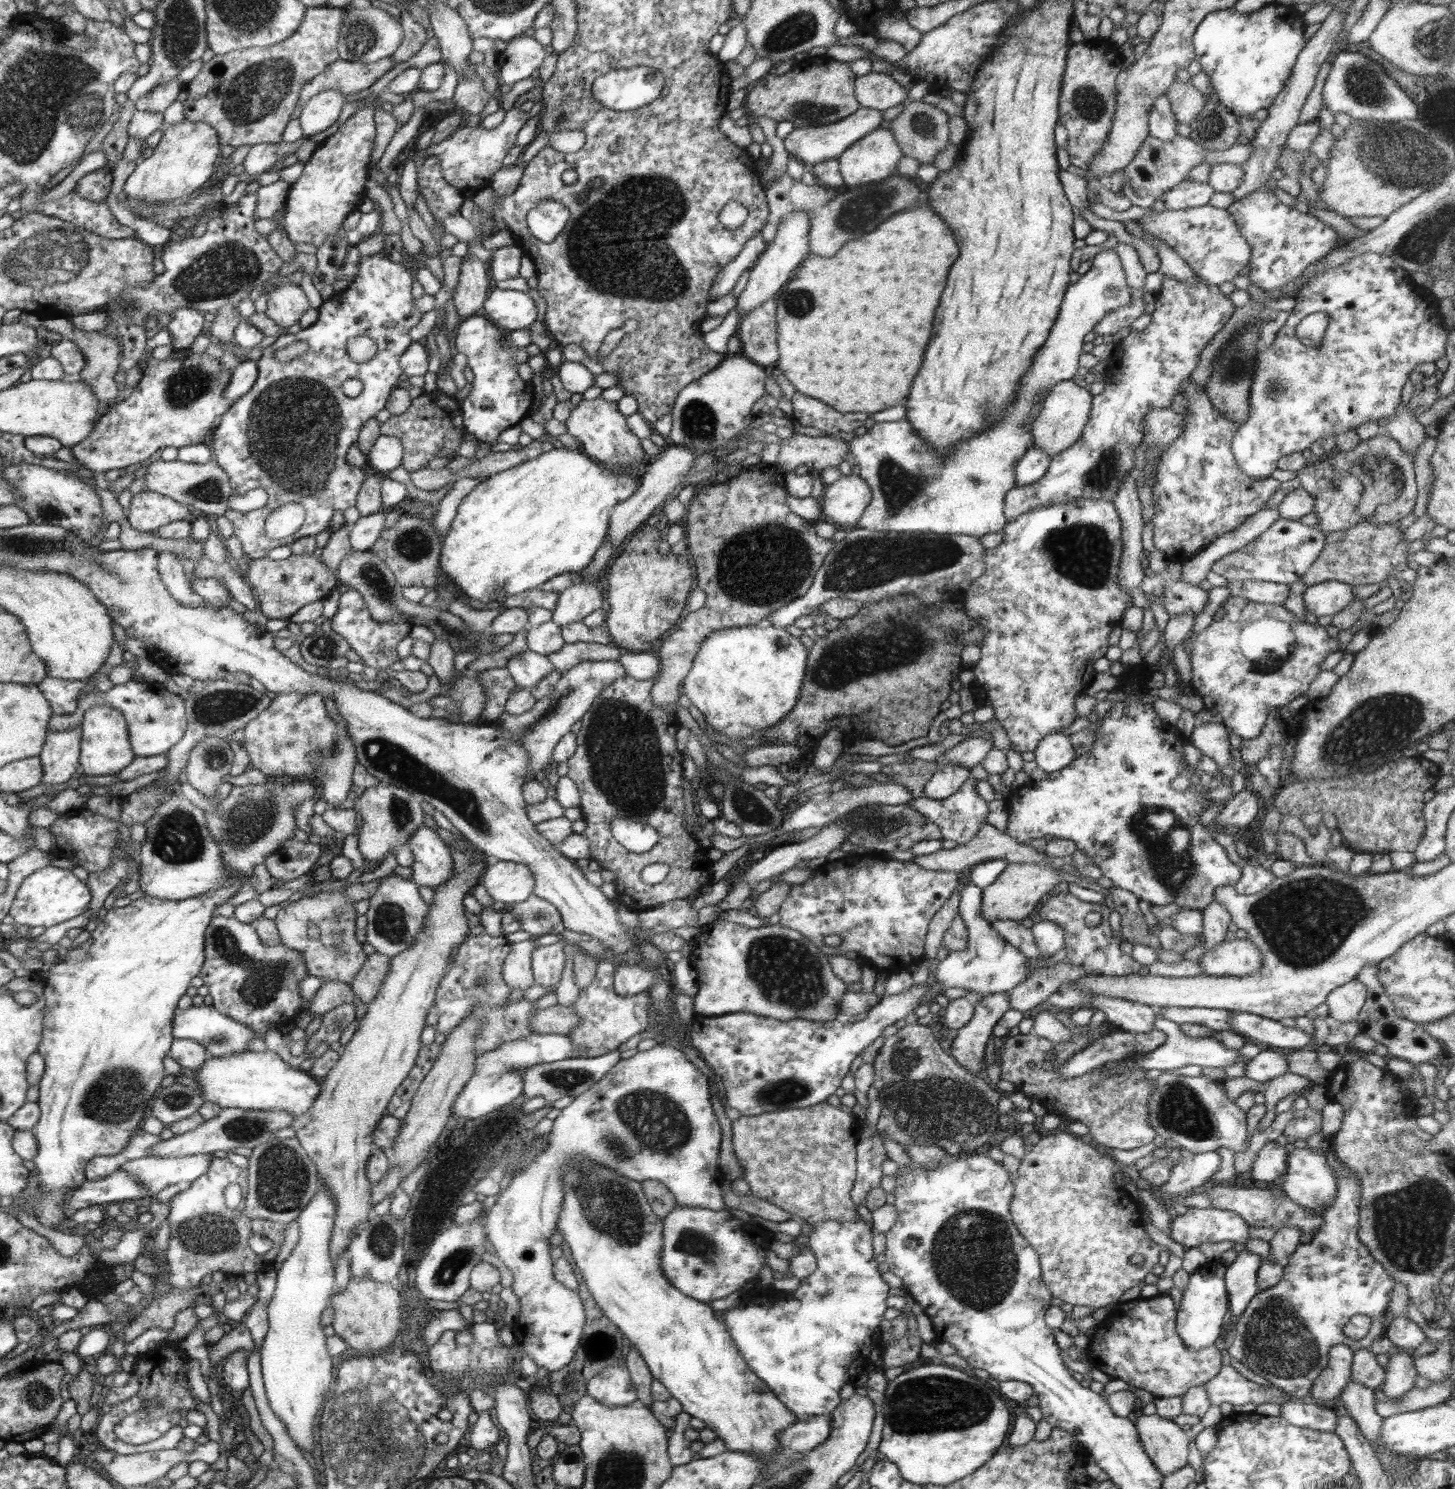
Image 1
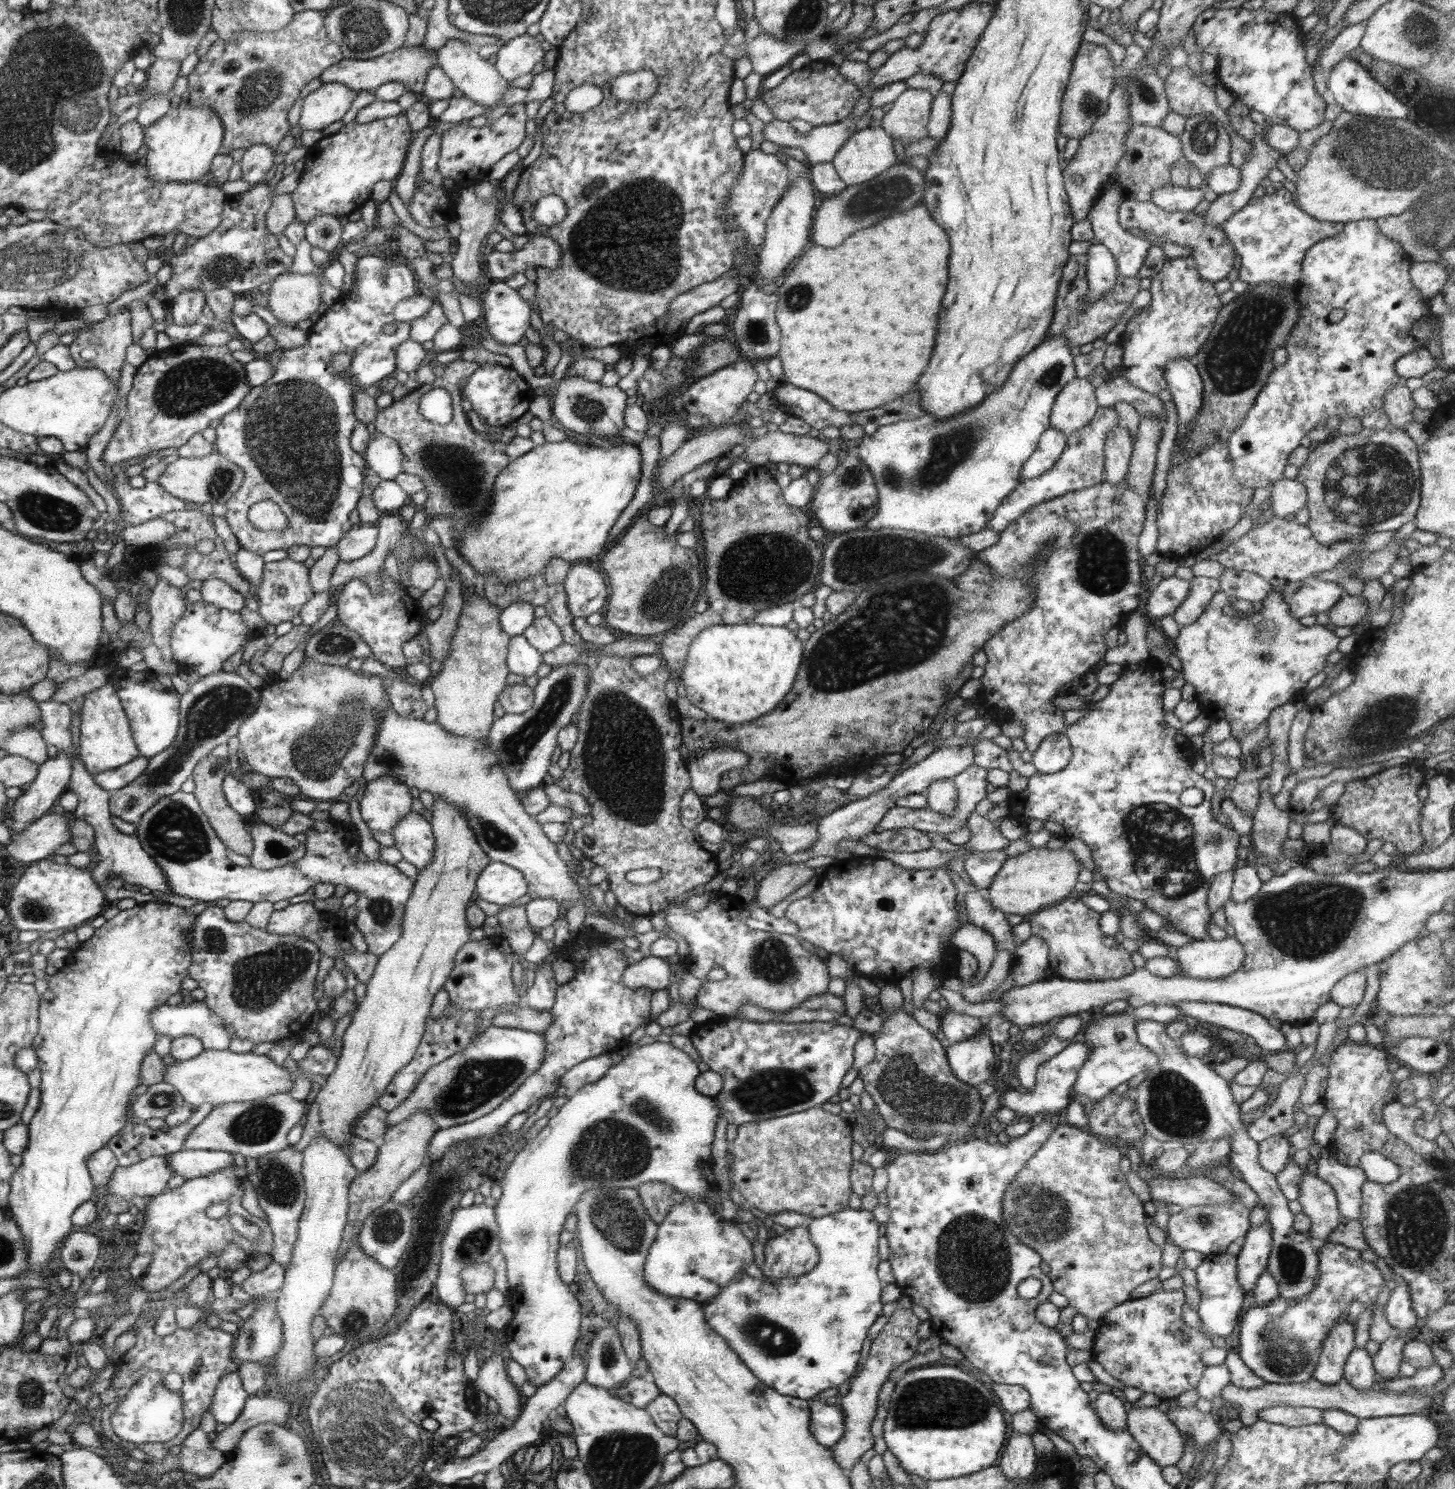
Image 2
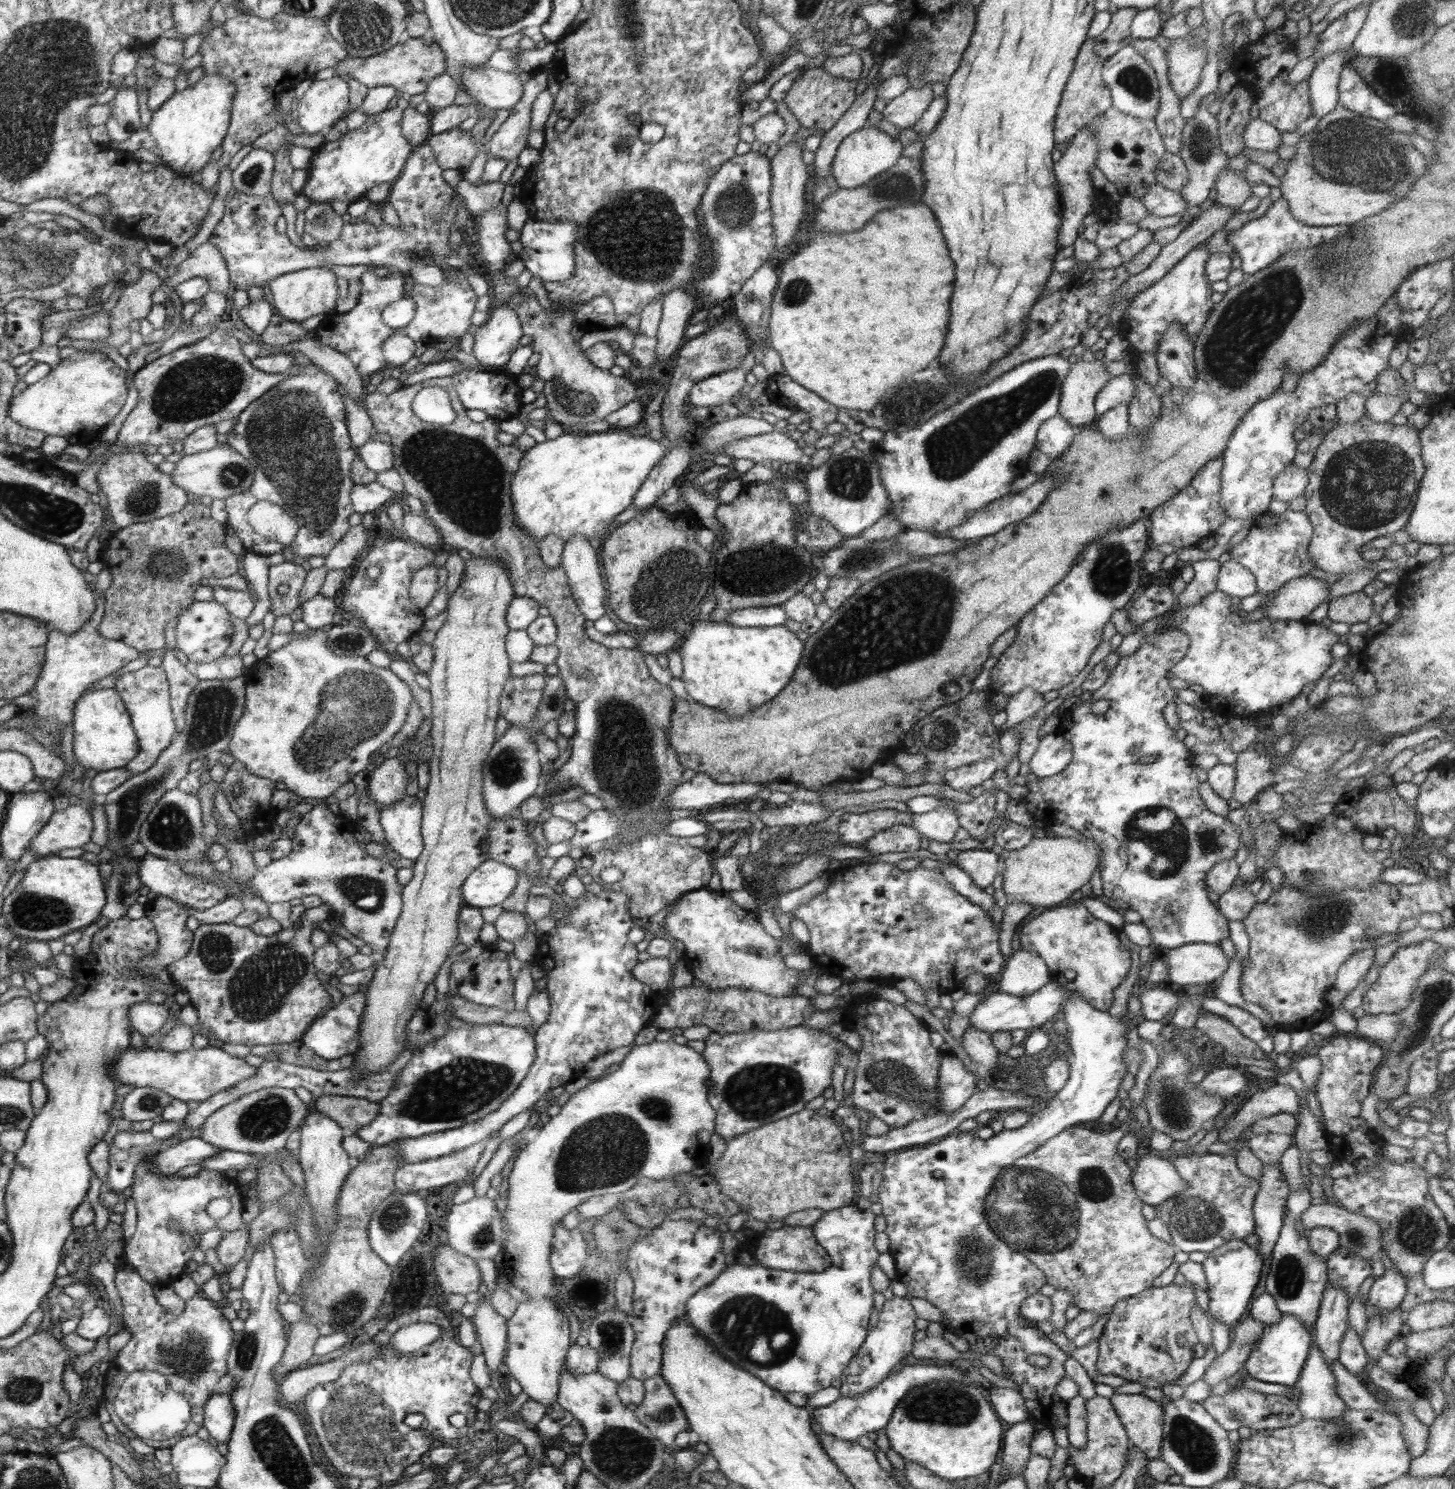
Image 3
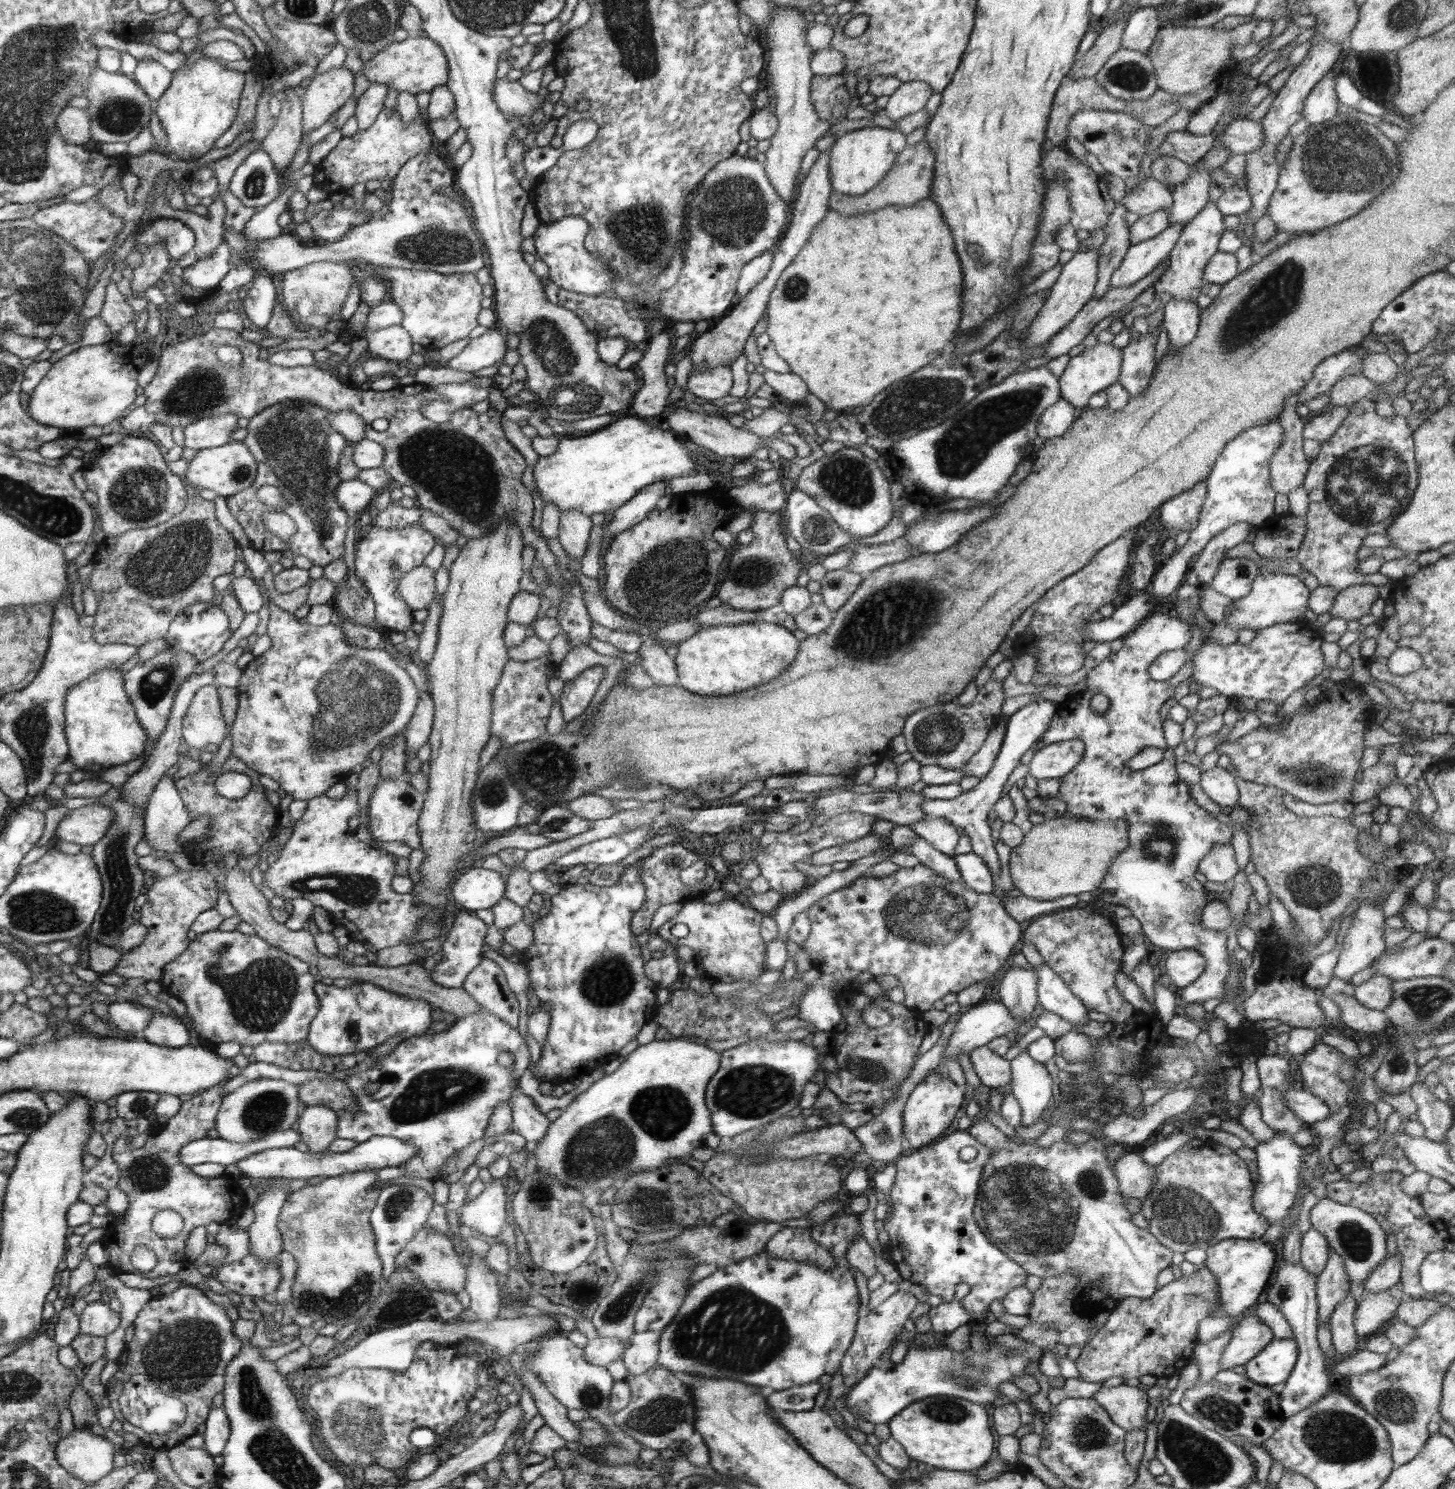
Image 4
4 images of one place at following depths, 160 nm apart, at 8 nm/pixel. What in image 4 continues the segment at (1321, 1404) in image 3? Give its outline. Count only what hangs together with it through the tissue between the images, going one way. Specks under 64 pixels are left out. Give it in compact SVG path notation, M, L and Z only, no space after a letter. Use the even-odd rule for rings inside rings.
M1282 1260L1274 1282L1266 1286L1266 1298L1283 1314L1290 1323L1293 1330L1293 1339L1298 1348L1297 1362L1295 1363L1290 1376L1284 1382L1284 1389L1278 1394L1282 1416L1289 1417L1298 1414L1307 1406L1312 1406L1315 1402L1327 1393L1332 1392L1333 1379L1328 1374L1328 1364L1326 1355L1320 1349L1316 1339L1316 1331L1319 1322L1319 1308L1316 1300L1316 1278L1314 1274L1308 1274L1301 1263L1292 1264Z

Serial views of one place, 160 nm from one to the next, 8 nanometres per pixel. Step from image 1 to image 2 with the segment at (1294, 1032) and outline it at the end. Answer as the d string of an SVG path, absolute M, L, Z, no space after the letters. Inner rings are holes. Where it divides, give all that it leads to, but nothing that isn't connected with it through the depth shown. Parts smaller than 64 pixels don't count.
M1177 1002L1176 1008L1190 1017L1222 1028L1235 1030L1242 1035L1248 1035L1263 1050L1278 1052L1287 1050L1286 1036L1268 1022L1264 1016L1250 1010L1214 1004L1213 1002Z

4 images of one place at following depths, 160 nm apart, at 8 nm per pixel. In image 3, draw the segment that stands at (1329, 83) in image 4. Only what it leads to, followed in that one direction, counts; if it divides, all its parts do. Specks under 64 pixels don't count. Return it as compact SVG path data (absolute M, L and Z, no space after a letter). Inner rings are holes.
M1339 50L1316 64L1308 79L1313 116L1322 118L1340 106L1337 86L1350 54L1348 50Z

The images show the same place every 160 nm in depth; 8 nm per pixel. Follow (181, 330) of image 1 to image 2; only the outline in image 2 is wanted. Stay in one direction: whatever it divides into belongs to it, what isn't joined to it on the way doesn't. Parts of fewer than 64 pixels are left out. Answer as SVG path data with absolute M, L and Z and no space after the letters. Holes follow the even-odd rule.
M198 289L182 291L176 299L168 304L174 325L178 327L196 325L202 321L202 308L207 305L205 294Z

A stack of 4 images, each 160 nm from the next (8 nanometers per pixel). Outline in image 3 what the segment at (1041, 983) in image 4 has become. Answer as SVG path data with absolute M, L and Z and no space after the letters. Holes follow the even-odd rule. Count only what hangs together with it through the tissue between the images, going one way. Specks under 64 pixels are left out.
M1071 991L1071 996L1062 1006L1062 1014L1068 1030L1066 1039L1069 1043L1069 1077L1062 1090L1049 1097L1044 1109L1032 1115L1022 1128L1003 1129L987 1140L974 1132L956 1131L936 1143L888 1153L882 1171L883 1181L878 1188L878 1202L883 1207L882 1216L888 1224L885 1230L890 1239L888 1252L896 1265L895 1280L908 1289L908 1298L922 1298L939 1308L945 1318L944 1329L964 1338L970 1345L969 1350L1002 1359L1004 1376L1019 1387L1030 1410L1030 1417L1047 1428L1052 1428L1057 1422L1062 1425L1068 1423L1067 1401L1056 1394L1056 1385L1067 1376L1064 1363L1068 1357L1046 1337L1038 1324L1026 1325L1023 1319L1025 1316L1021 1313L1022 1301L1040 1292L1047 1284L1047 1279L1042 1270L1028 1261L1025 1255L1012 1250L990 1228L985 1214L986 1195L993 1188L994 1181L998 1180L998 1174L1019 1158L1034 1152L1069 1126L1100 1118L1106 1106L1118 1096L1122 1079L1129 1073L1123 1056L1128 1046L1128 1026L1133 1025L1128 1013L1122 1018L1116 1018L1108 1011L1096 1010L1074 991ZM1032 1354L1049 1357L1051 1363L1046 1368L1032 1367L1027 1362Z

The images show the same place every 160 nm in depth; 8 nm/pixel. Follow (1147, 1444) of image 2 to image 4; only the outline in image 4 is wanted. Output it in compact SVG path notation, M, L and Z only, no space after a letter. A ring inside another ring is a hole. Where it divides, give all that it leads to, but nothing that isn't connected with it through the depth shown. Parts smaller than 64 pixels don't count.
M1122 1383L1116 1387L1102 1387L1093 1399L1125 1431L1146 1430L1145 1426L1149 1423L1146 1421L1146 1410L1152 1401L1145 1390Z

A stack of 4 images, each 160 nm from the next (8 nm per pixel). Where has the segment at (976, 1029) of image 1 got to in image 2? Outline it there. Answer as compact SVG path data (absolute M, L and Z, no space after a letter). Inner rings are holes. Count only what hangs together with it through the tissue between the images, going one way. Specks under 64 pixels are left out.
M987 1026L974 1038L946 1047L952 1072L960 1081L975 1087L991 1082L996 1056Z

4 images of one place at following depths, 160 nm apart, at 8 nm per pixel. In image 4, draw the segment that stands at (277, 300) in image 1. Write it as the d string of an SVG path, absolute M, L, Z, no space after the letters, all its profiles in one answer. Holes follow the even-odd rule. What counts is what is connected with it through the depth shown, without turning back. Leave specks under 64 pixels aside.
M332 262L315 263L302 269L286 273L278 292L282 295L282 304L288 311L290 319L300 327L311 328L311 333L325 332L326 324L331 321L330 316L342 310L346 296L353 290L356 276L353 266Z

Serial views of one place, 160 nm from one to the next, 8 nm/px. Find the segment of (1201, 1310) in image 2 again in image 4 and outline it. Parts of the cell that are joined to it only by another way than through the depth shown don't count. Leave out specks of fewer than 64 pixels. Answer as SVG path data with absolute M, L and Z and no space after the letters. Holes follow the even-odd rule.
M1230 1238L1205 1250L1207 1254L1205 1266L1218 1281L1222 1314L1240 1316L1247 1308L1257 1304L1266 1286L1271 1284L1272 1270L1276 1264L1276 1252L1273 1246L1262 1240Z

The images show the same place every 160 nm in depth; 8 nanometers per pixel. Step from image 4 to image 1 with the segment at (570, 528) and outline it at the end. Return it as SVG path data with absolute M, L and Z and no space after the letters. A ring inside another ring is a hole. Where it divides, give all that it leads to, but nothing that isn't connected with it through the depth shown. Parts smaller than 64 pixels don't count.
M580 579L558 595L557 606L552 611L552 620L560 627L566 626L601 609L602 604L602 592L595 587L595 582Z

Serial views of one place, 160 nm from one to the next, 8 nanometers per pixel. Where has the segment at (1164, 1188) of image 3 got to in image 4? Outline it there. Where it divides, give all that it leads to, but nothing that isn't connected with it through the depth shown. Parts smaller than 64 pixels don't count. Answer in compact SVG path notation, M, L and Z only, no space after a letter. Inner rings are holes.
M1140 1151L1127 1152L1120 1159L1113 1161L1113 1169L1121 1193L1130 1198L1146 1198L1154 1188L1155 1166L1147 1164Z

